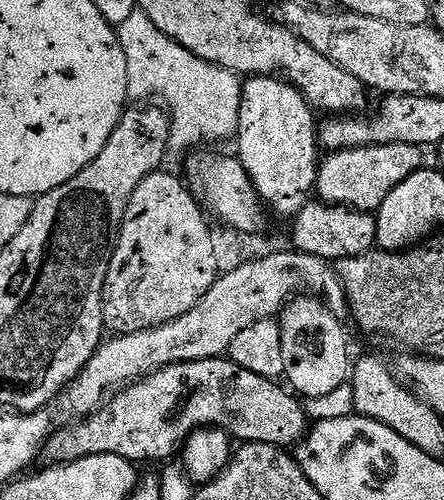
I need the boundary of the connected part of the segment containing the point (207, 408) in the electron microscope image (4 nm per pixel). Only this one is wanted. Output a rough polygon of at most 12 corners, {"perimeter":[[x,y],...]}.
{"perimeter":[[228,356],[172,363],[47,440],[171,459],[191,433],[297,447],[303,403]]}

